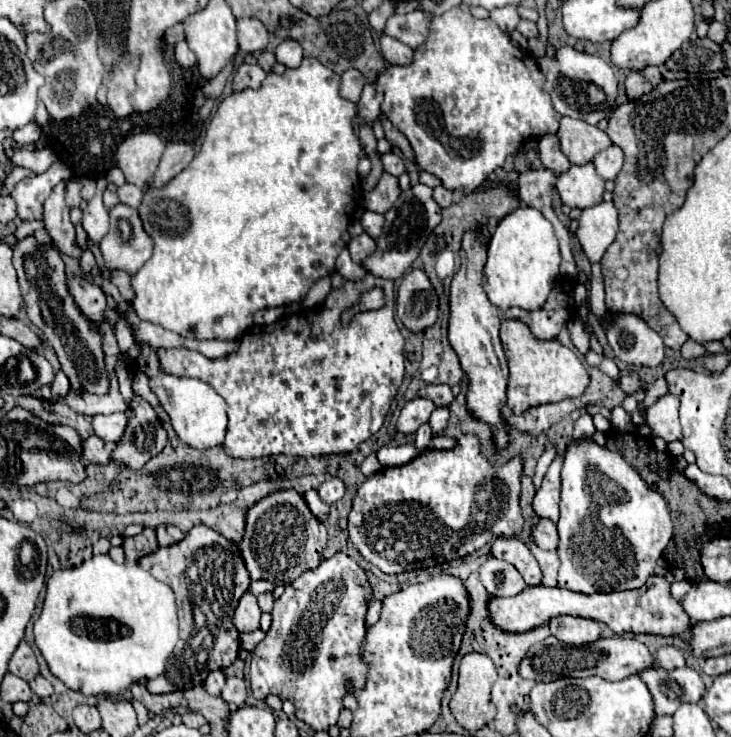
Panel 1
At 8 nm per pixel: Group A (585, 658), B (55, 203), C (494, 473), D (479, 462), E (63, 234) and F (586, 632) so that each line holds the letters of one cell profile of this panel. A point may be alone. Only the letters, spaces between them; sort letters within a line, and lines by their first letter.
A
B E
C D
F

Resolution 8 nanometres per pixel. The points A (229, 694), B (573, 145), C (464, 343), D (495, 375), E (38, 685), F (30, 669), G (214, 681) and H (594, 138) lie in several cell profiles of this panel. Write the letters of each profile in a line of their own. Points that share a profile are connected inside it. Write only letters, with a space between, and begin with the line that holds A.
A
B H
C D
E
F
G

